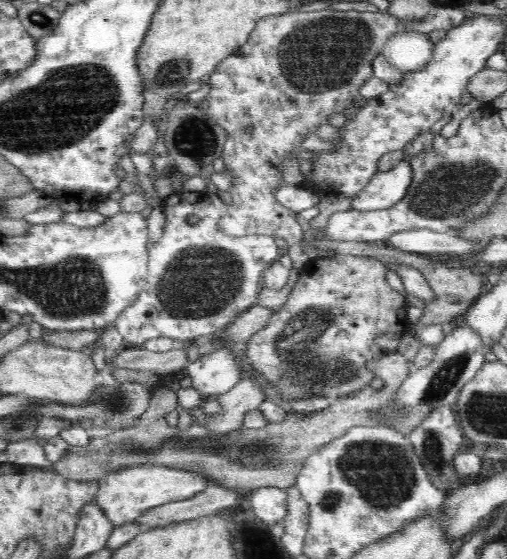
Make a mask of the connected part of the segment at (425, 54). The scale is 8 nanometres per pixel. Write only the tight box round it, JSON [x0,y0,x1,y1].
[381,31,434,72]

